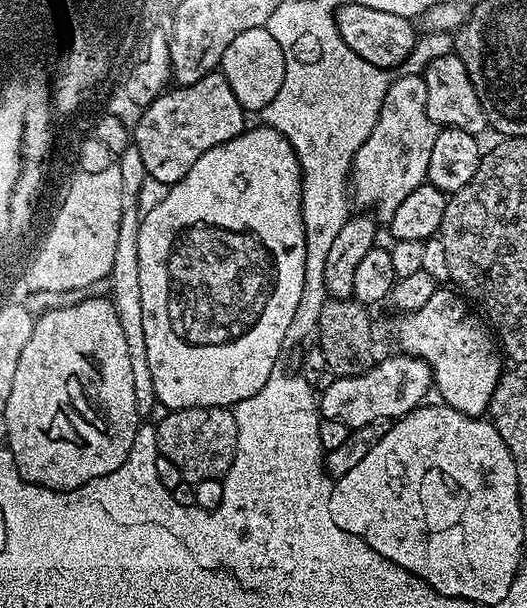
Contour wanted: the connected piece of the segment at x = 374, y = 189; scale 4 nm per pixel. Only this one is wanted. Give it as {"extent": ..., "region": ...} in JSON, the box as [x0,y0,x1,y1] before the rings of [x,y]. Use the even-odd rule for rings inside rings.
{"extent":[351,77,435,207],"region":[[[420,77],[397,78],[388,83],[374,124],[351,159],[351,194],[353,186],[359,205],[388,207],[426,181],[425,161],[435,133],[435,123],[425,109],[426,97]]]}

